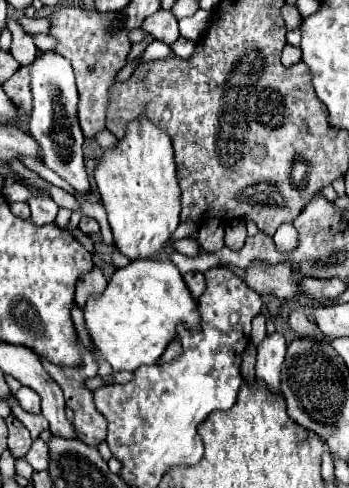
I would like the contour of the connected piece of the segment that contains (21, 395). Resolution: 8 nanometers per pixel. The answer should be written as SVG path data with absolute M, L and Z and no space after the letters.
M21 387L19 391L17 391L17 401L19 401L19 405L25 409L25 411L29 411L29 413L39 413L39 395L33 391L33 389L29 389L29 387Z

